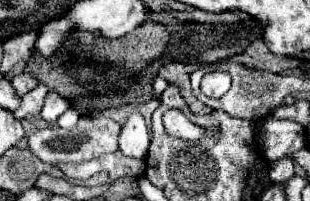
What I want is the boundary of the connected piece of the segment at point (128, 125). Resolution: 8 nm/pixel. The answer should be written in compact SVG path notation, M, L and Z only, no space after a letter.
M132 113L130 119L124 123L124 129L120 135L120 151L126 157L146 159L148 145L150 145L150 135L146 131L146 123L140 113Z

